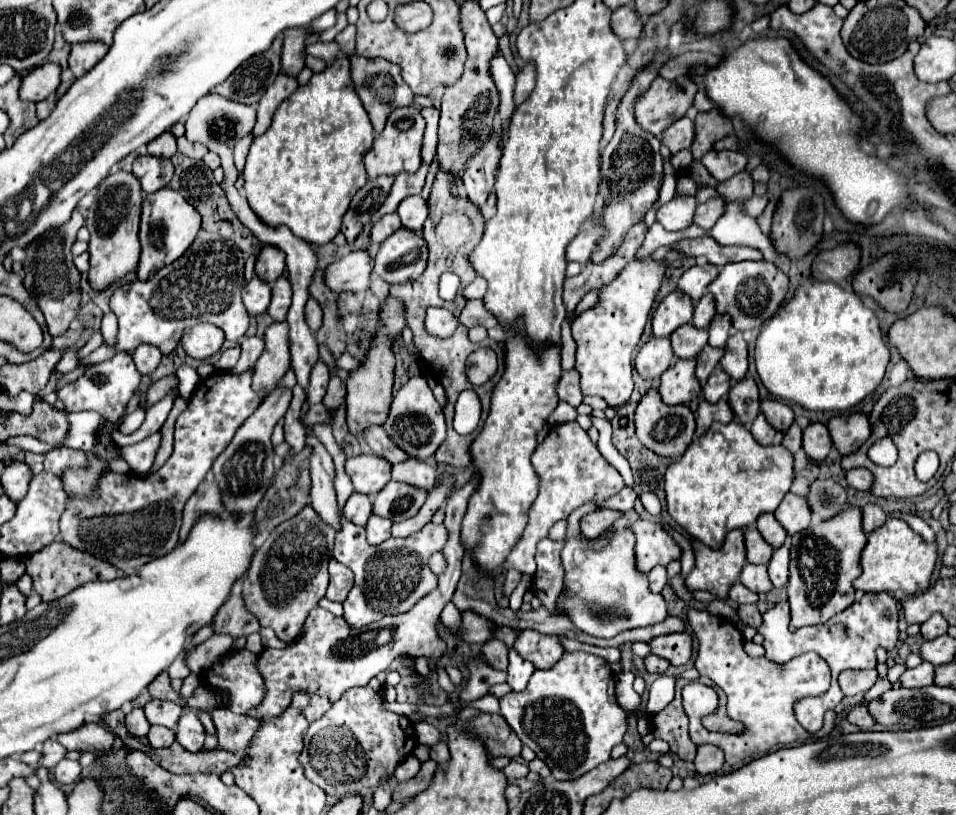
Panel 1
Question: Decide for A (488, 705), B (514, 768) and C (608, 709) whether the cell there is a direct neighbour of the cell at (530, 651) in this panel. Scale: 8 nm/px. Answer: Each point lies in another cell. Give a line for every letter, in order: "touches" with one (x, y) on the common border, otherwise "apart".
A: apart
B: apart
C: touches (552, 665)

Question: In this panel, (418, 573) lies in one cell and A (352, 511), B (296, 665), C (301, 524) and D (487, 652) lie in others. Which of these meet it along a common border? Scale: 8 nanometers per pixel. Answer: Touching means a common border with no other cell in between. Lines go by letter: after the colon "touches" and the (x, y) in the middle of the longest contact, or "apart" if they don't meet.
A: touches (353, 523)
B: touches (390, 613)
C: touches (334, 541)
D: apart

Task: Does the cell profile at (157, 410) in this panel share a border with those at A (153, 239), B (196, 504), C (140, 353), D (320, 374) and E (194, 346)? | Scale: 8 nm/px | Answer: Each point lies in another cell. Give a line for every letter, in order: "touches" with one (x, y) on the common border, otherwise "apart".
A: apart
B: apart
C: apart
D: apart
E: apart

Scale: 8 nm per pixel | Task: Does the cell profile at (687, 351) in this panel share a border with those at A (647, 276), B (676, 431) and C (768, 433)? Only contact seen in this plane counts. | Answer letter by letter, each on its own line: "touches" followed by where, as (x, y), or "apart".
A: apart
B: apart
C: apart

